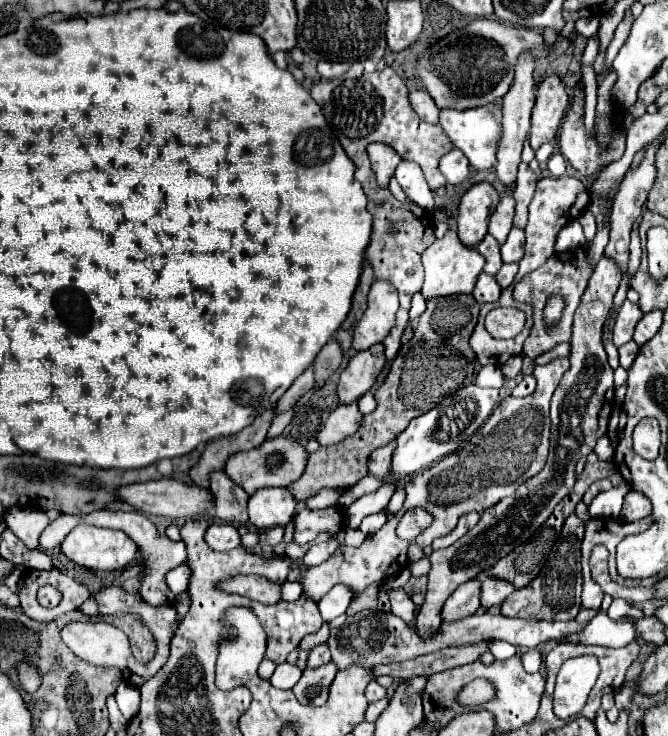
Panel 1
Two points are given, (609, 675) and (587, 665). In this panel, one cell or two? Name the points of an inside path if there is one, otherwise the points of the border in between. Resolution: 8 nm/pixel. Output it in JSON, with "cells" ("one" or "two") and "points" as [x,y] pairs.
{"cells":"two","points":[[577,716],[586,706],[589,694],[592,692],[600,674],[598,658],[592,655]]}

